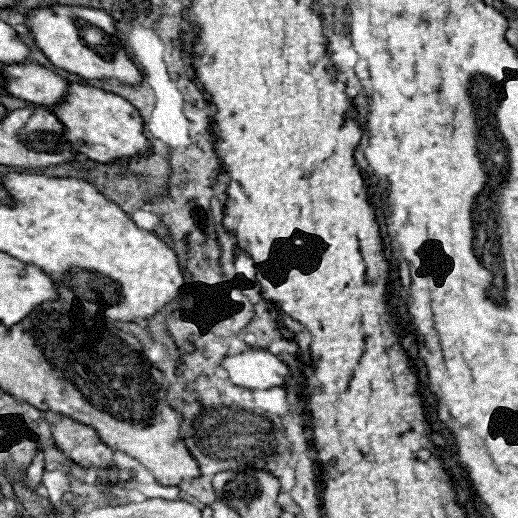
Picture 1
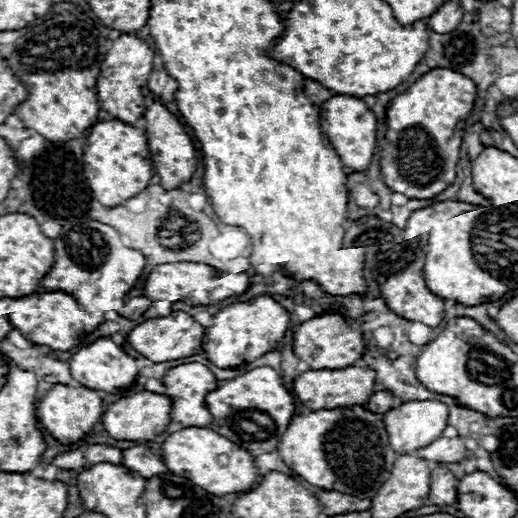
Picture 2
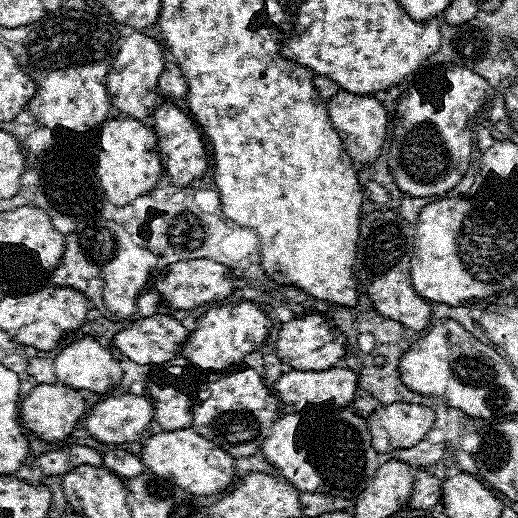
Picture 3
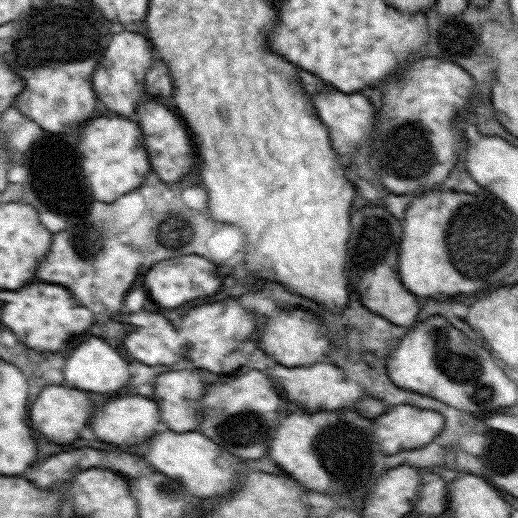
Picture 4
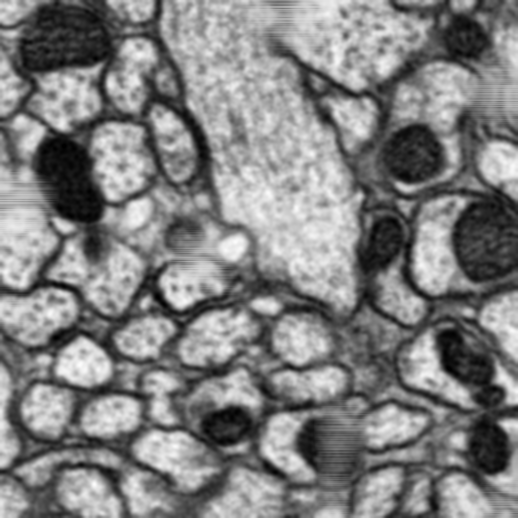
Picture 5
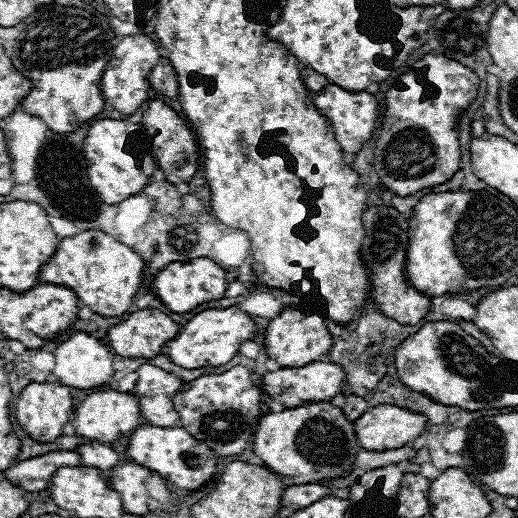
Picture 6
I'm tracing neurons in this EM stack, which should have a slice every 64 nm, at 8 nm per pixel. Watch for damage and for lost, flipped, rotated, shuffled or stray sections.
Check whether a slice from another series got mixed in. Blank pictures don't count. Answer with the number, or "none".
1

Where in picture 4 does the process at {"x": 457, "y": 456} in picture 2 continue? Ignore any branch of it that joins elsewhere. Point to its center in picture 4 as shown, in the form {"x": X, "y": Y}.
{"x": 432, "y": 456}

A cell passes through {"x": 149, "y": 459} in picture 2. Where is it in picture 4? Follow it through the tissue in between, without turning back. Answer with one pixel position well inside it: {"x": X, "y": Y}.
{"x": 127, "y": 464}

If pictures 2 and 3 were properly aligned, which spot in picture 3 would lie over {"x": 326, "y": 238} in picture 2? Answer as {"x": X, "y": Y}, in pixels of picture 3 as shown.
{"x": 339, "y": 235}

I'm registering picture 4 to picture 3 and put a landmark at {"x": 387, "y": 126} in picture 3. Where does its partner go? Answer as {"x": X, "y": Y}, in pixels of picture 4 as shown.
{"x": 376, "y": 123}

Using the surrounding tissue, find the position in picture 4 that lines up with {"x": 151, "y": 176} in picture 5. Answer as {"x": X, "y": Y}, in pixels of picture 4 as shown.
{"x": 140, "y": 173}

